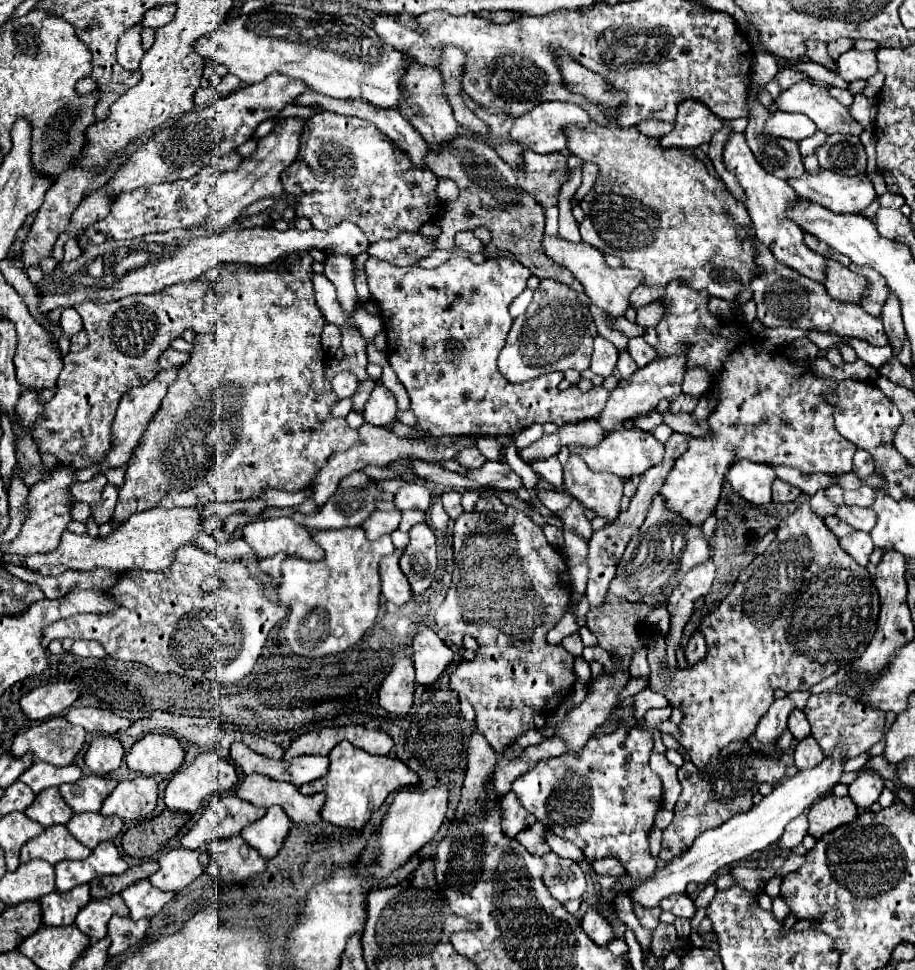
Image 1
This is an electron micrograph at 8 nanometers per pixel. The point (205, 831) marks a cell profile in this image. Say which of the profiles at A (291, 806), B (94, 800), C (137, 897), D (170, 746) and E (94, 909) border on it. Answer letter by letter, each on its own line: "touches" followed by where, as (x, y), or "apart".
A: touches (247, 801)
B: apart
C: apart
D: apart
E: apart

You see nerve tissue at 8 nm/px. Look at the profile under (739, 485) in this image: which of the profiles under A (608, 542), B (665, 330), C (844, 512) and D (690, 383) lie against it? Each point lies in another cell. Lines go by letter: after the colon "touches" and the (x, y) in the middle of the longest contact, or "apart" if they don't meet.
A: apart
B: touches (750, 461)
C: apart
D: apart

